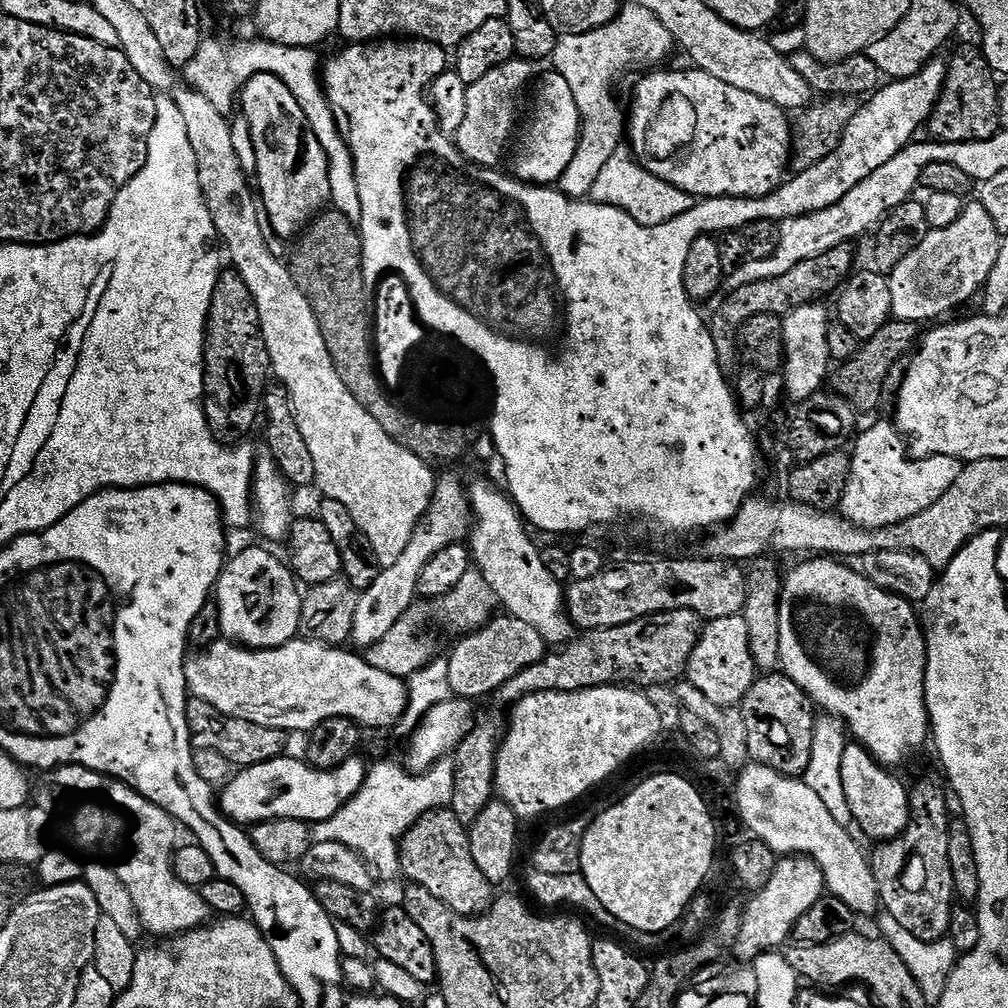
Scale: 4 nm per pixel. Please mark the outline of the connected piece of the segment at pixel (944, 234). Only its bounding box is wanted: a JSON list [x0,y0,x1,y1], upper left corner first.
[890,202,1002,322]

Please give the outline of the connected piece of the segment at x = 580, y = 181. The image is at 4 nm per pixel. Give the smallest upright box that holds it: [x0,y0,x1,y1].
[550,2,674,198]

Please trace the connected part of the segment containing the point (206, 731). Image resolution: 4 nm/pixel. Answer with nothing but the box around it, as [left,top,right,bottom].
[186,694,289,770]

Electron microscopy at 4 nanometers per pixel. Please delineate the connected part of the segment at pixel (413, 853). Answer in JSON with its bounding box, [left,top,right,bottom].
[400,808,494,916]

